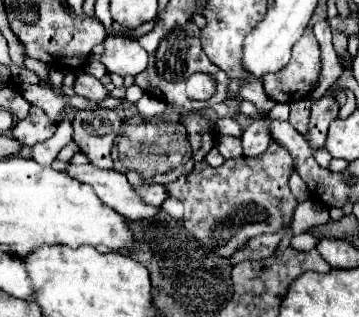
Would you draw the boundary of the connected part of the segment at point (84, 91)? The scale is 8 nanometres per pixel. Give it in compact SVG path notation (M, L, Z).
M78 72L76 82L74 82L74 92L78 96L82 96L82 98L88 98L88 100L104 100L104 98L108 98L108 92L100 84L100 80L90 76L88 72Z

